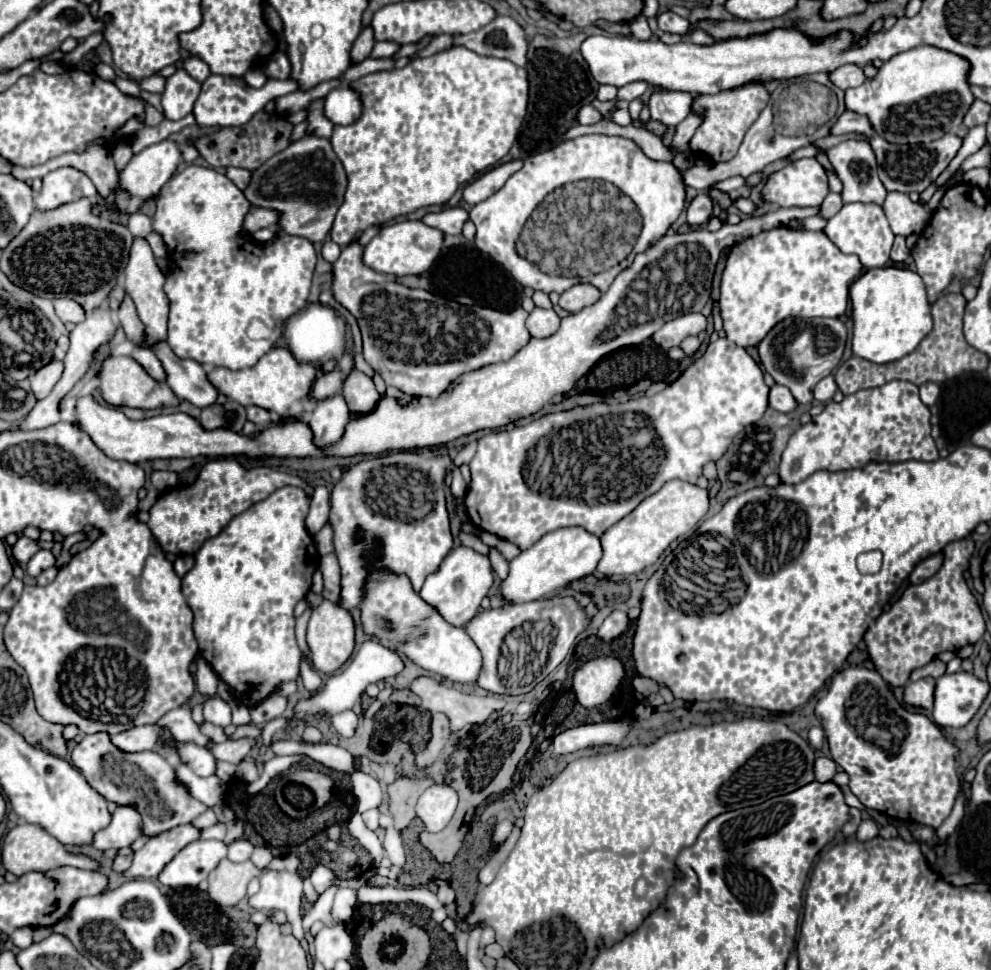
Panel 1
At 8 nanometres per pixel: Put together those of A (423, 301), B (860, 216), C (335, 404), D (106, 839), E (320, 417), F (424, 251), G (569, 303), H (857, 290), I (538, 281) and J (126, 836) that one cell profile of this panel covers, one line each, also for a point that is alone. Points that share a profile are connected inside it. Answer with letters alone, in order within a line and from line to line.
A
B
C E
D J
F
G
H
I

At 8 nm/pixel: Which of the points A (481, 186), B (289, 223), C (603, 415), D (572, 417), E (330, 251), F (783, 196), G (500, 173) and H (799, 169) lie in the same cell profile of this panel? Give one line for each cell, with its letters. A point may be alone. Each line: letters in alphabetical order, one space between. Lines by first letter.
A G
B
C D
E
F H

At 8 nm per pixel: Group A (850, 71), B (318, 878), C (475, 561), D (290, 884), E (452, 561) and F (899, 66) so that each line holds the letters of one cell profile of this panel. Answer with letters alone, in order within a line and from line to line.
A
B
C E
D
F

